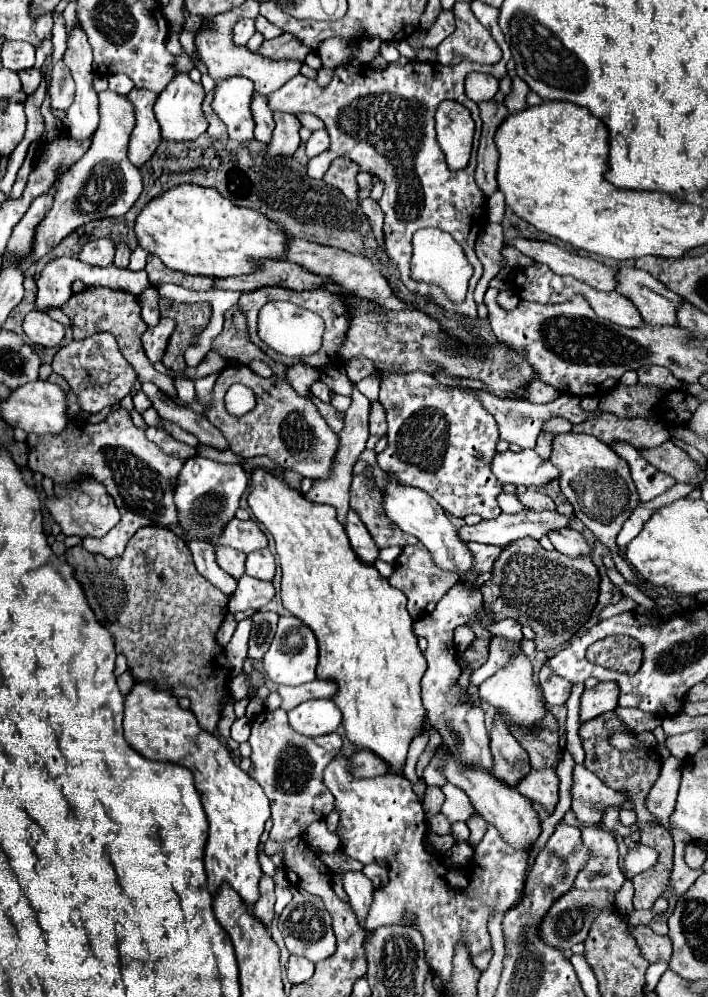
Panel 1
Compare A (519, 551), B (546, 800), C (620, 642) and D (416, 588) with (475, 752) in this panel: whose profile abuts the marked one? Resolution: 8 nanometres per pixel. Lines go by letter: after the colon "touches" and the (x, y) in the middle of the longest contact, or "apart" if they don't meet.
A: touches (481, 596)
B: apart
C: apart
D: touches (447, 592)

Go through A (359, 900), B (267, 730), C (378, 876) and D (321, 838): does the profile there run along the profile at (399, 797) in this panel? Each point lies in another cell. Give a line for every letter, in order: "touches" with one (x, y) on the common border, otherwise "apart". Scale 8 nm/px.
A: touches (368, 907)
B: touches (327, 786)
C: touches (384, 867)
D: touches (338, 840)

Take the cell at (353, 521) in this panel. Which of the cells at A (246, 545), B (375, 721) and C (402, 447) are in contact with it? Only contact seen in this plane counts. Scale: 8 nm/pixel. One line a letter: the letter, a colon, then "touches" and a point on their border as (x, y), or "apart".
A: apart
B: touches (354, 550)
C: apart

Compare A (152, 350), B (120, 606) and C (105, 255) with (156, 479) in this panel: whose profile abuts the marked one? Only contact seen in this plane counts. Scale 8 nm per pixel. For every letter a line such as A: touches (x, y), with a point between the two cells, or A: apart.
A: apart
B: touches (127, 542)
C: apart

